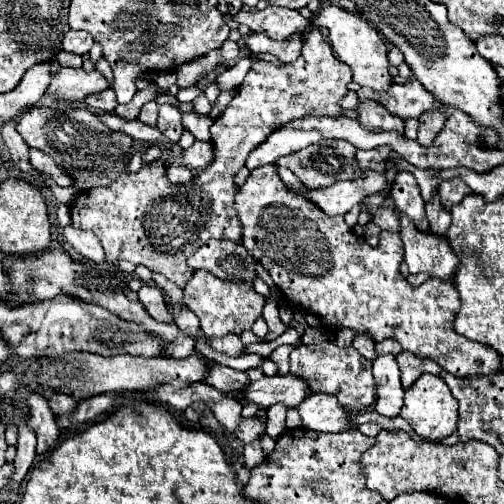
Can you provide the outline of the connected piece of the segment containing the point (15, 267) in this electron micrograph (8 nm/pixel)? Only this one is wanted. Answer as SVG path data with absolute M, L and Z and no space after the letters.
M60 248L44 252L42 256L36 256L36 258L22 256L22 258L8 258L6 260L6 270L10 274L12 290L14 290L14 294L18 294L18 298L22 302L34 302L34 300L40 302L46 298L54 298L58 294L66 294L76 300L84 300L88 304L98 304L124 320L136 322L152 336L156 334L160 340L170 344L174 340L174 336L178 336L180 328L176 324L156 322L152 316L148 316L148 312L142 308L142 304L138 304L136 300L134 302L128 300L120 284L110 284L110 272L106 272L106 268L110 268L110 266L108 264L94 264L94 262L78 264Z

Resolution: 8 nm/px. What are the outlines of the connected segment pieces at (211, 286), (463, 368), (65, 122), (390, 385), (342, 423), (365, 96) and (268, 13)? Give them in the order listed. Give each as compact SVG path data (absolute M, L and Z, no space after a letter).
M196 270L184 288L184 304L200 318L200 326L206 338L226 336L230 332L242 334L244 330L250 330L256 318L261 316L266 300L256 294L252 286L242 282L222 282L206 270Z
M266 164L250 172L244 186L240 186L236 192L234 210L242 222L242 244L250 256L254 256L270 272L274 284L290 302L306 312L320 316L326 326L368 332L374 342L394 338L402 344L404 350L438 362L446 372L454 376L488 376L502 370L500 354L494 352L494 348L472 342L454 330L454 316L460 308L460 296L454 284L438 280L438 290L414 290L414 286L408 284L399 270L404 249L398 234L382 232L380 244L372 248L364 238L358 238L346 226L342 216L326 216L304 196L294 196L280 180L276 164Z
M34 106L26 114L22 114L16 124L16 130L28 146L34 146L44 154L52 156L54 162L62 168L62 172L74 176L74 188L78 190L110 186L118 176L128 174L132 152L138 150L138 142L132 136L104 128L100 118L84 106L70 110Z
M376 356L372 370L376 378L376 412L380 412L382 416L396 418L404 398L404 386L400 382L400 368L396 356Z
M330 394L306 396L306 400L302 400L302 404L298 404L296 410L304 420L304 428L310 428L310 430L340 432L340 430L352 428L348 424L346 410Z
M410 78L402 86L394 84L388 92L374 92L368 88L360 88L358 98L360 102L374 100L382 104L390 114L402 120L418 118L422 112L434 106L434 96L430 96L430 92L426 92L426 88L422 88L422 84L418 84L416 78Z
M268 6L264 10L248 12L240 10L236 16L232 16L238 24L248 26L252 32L266 32L274 40L286 40L296 32L304 32L310 24L302 18L298 10L282 8L282 6Z

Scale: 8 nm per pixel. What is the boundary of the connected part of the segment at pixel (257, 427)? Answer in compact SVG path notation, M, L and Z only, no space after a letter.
M244 418L244 420L240 420L240 428L238 428L234 434L236 434L244 444L248 444L248 442L256 440L256 436L258 436L260 432L264 432L264 428L262 428L260 422L256 422L254 418Z

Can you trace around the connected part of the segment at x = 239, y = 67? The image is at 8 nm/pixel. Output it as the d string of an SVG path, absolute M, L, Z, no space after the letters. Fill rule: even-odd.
M240 58L236 62L232 62L218 78L218 86L220 90L232 90L232 88L238 88L244 80L244 76L248 74L248 70L252 68L252 60L250 58Z

